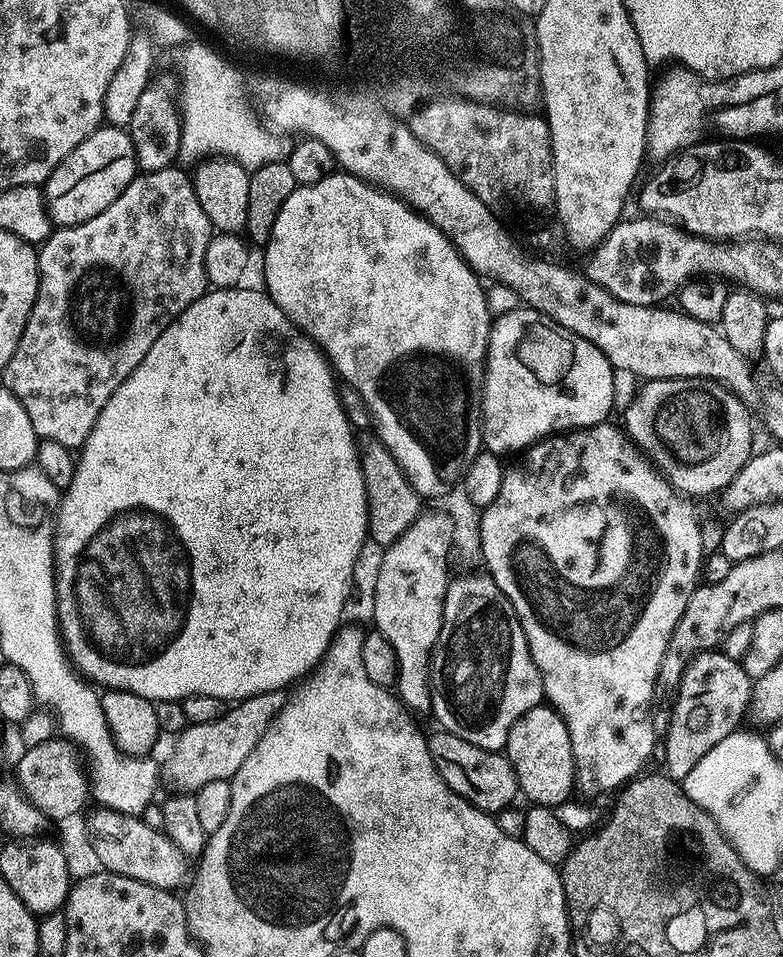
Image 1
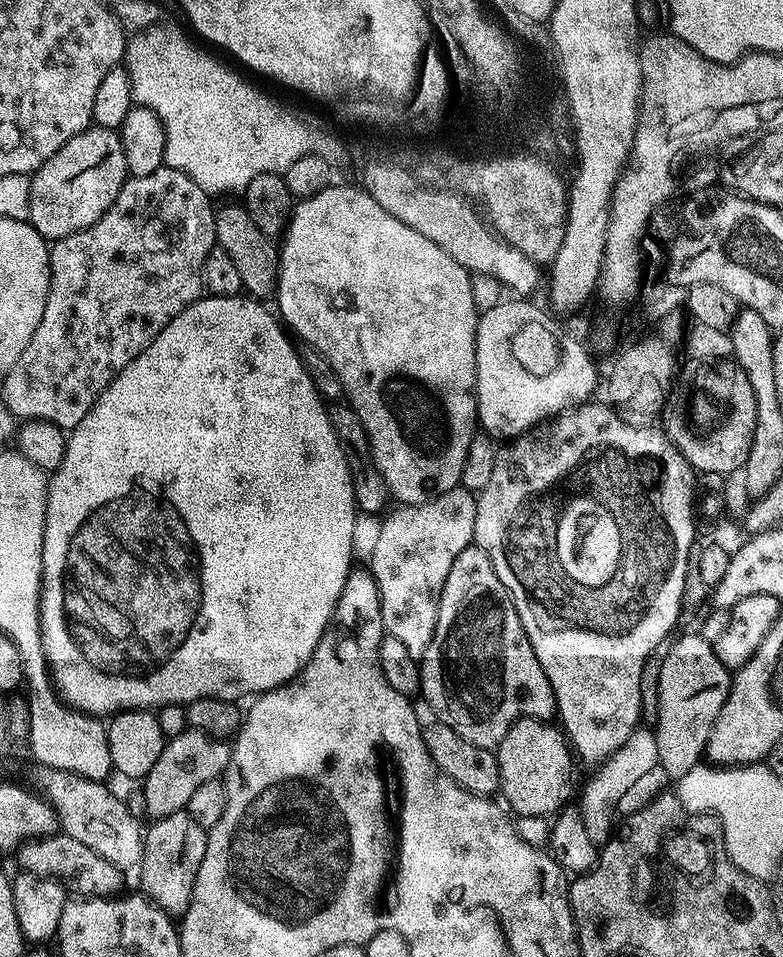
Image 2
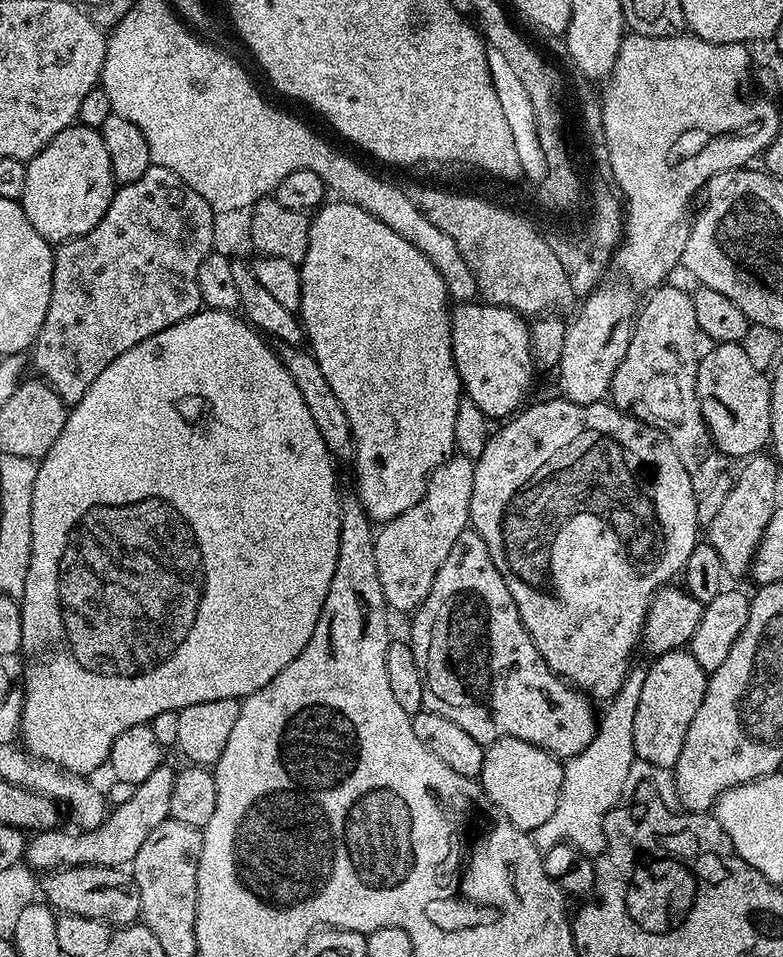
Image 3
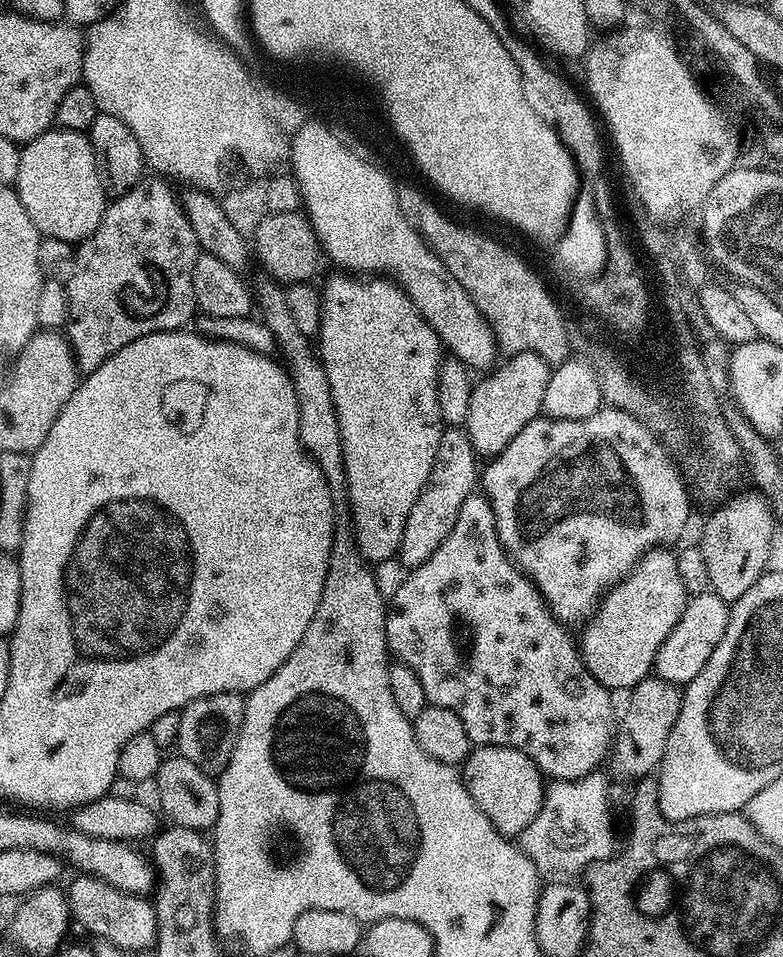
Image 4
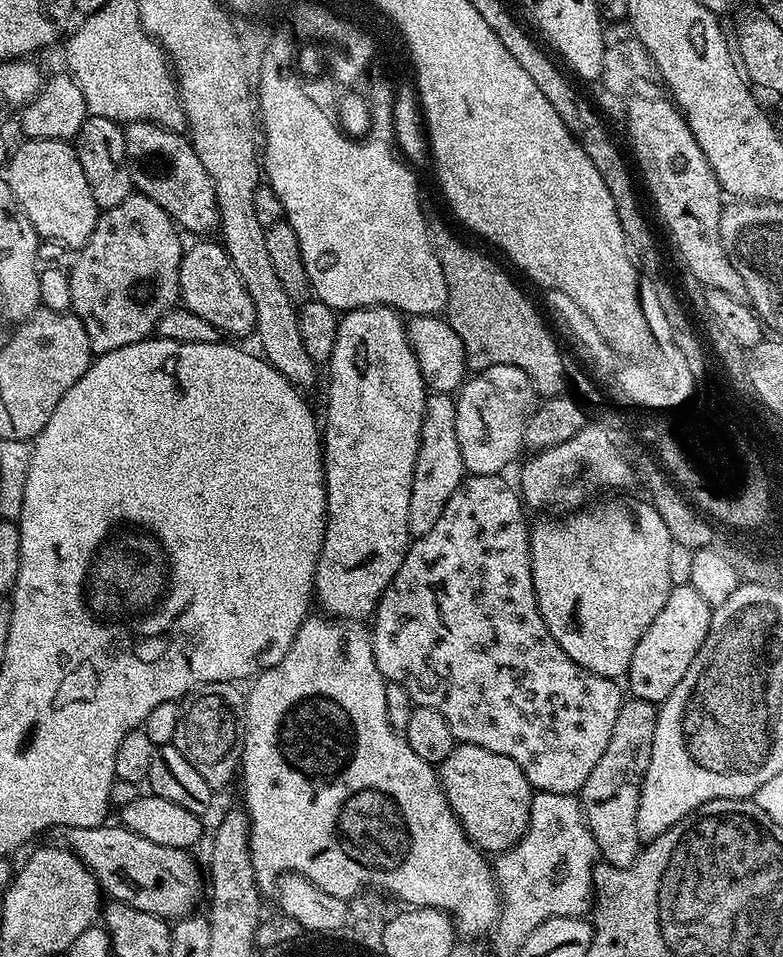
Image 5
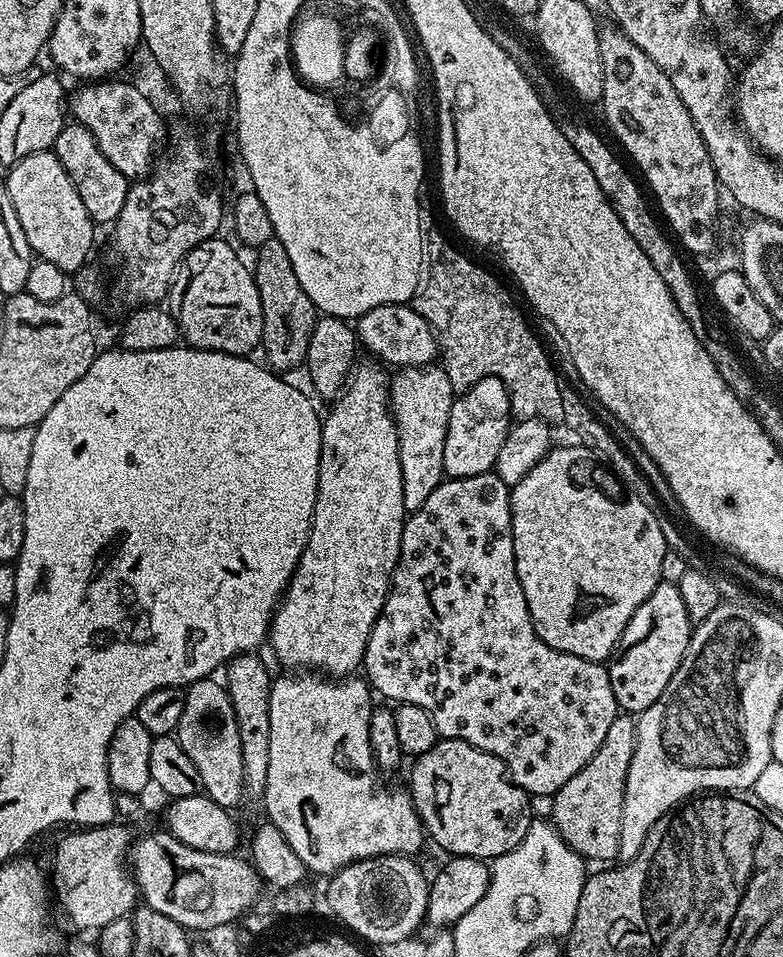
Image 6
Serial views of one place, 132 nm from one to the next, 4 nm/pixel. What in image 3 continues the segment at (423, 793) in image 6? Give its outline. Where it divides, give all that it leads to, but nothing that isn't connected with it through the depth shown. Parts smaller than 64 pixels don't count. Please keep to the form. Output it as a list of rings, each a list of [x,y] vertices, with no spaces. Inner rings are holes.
[[[507,736],[485,747],[478,783],[488,801],[514,827],[531,834],[558,807],[563,777],[564,764],[557,757],[530,742],[522,742],[522,738]]]

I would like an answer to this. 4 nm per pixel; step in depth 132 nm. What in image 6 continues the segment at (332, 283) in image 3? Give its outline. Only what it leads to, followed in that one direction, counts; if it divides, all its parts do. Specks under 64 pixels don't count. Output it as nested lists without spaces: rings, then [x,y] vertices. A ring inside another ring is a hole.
[[[363,362],[357,363],[355,367],[353,367],[347,384],[344,386],[344,391],[340,393],[339,396],[336,397],[334,403],[331,405],[332,408],[326,415],[323,417],[322,423],[320,425],[320,469],[318,470],[318,494],[316,495],[316,501],[314,502],[314,510],[312,511],[312,529],[310,530],[310,534],[308,535],[308,541],[306,542],[306,546],[304,547],[304,553],[302,554],[302,558],[298,562],[298,566],[296,567],[296,572],[292,575],[292,581],[288,583],[288,589],[284,591],[283,597],[277,607],[276,613],[272,615],[272,622],[270,625],[270,631],[268,633],[267,643],[269,645],[272,644],[272,652],[277,656],[278,659],[281,660],[282,663],[285,664],[285,669],[288,670],[311,670],[316,674],[327,674],[332,678],[344,678],[349,674],[355,673],[352,672],[361,667],[364,662],[364,655],[366,654],[366,646],[370,642],[370,634],[374,630],[374,622],[380,616],[380,611],[382,610],[382,606],[386,602],[386,598],[388,597],[388,590],[392,586],[392,575],[394,574],[394,570],[396,569],[396,563],[398,562],[398,558],[400,557],[400,547],[402,546],[402,530],[404,529],[404,522],[406,519],[406,513],[404,511],[404,503],[402,502],[402,466],[400,465],[400,459],[398,458],[398,434],[396,433],[396,423],[394,422],[394,418],[392,417],[392,410],[390,407],[390,376],[389,373],[384,373],[385,369],[381,367],[379,363],[376,362],[368,362],[372,364],[363,364]]]

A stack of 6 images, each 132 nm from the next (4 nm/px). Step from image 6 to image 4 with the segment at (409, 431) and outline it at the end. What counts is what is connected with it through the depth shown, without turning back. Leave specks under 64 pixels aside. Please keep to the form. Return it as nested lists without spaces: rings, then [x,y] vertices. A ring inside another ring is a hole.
[[[460,426],[445,427],[442,438],[438,442],[438,454],[434,454],[434,466],[430,470],[430,478],[418,494],[418,502],[410,509],[410,518],[406,518],[406,530],[402,530],[402,542],[398,560],[411,570],[422,566],[442,542],[446,542],[446,534],[454,530],[454,522],[458,522],[458,510],[462,510],[462,502],[474,495],[478,488],[478,454],[470,442],[467,432]]]

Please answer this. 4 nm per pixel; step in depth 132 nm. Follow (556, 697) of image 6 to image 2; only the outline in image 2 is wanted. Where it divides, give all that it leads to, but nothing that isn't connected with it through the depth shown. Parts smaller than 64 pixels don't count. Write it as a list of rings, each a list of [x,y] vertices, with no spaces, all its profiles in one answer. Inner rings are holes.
[[[470,546],[454,558],[454,566],[450,566],[450,574],[446,574],[446,586],[440,595],[434,634],[418,663],[419,695],[432,707],[436,715],[433,717],[466,738],[466,742],[474,742],[474,746],[495,749],[516,721],[527,718],[548,722],[557,715],[554,690],[534,654],[534,646],[530,646],[530,638],[526,638],[512,595],[502,586],[486,550],[481,548]]]

